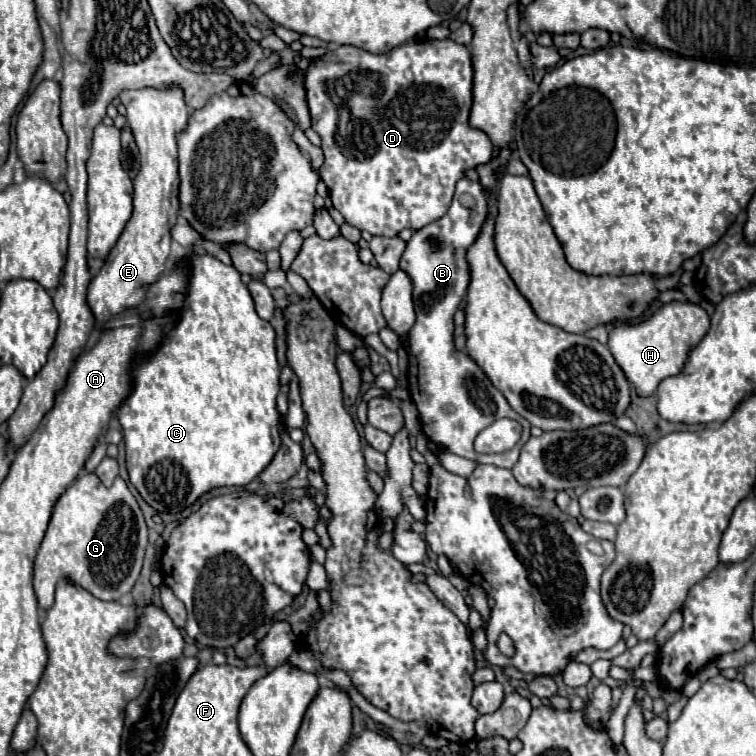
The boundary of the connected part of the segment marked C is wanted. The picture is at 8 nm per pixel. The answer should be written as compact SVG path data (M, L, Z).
M192 252L186 260L188 260L188 268L190 268L186 302L178 310L176 324L168 330L164 342L154 352L144 352L144 354L134 356L132 366L130 366L130 378L132 378L130 394L128 394L128 398L124 398L120 412L118 412L122 432L124 432L124 442L126 442L126 468L130 474L130 482L136 486L140 496L156 512L184 510L184 506L194 504L198 496L202 496L204 492L208 492L212 488L220 488L220 486L244 488L246 484L250 484L254 478L258 478L262 474L262 470L270 464L276 450L280 448L280 434L278 434L278 418L280 416L276 410L276 396L280 392L280 384L278 384L280 382L280 368L278 368L278 360L276 360L274 330L266 320L260 320L260 316L256 314L252 296L250 296L248 288L242 284L236 268L222 264L212 254L200 254L200 252Z

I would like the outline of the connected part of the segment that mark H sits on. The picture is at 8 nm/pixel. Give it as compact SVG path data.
M670 302L642 322L618 324L608 334L608 348L636 394L646 398L656 394L656 386L664 378L676 376L680 374L680 370L684 370L688 352L704 338L708 326L710 318L700 306L692 302Z

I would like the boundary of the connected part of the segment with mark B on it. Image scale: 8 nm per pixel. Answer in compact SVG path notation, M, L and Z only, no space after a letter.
M462 178L456 184L454 200L448 212L438 222L416 230L406 244L400 268L412 278L416 308L416 324L408 332L408 392L420 412L420 424L426 438L446 452L476 462L480 462L480 456L474 452L476 436L494 420L516 420L522 426L520 442L508 452L490 456L490 462L502 468L512 468L518 462L524 442L528 442L530 438L530 422L510 408L502 392L492 386L488 376L468 354L454 348L452 340L452 316L464 300L466 286L470 282L464 254L466 248L478 238L480 228L486 220L486 212L488 198L482 186L478 182Z

